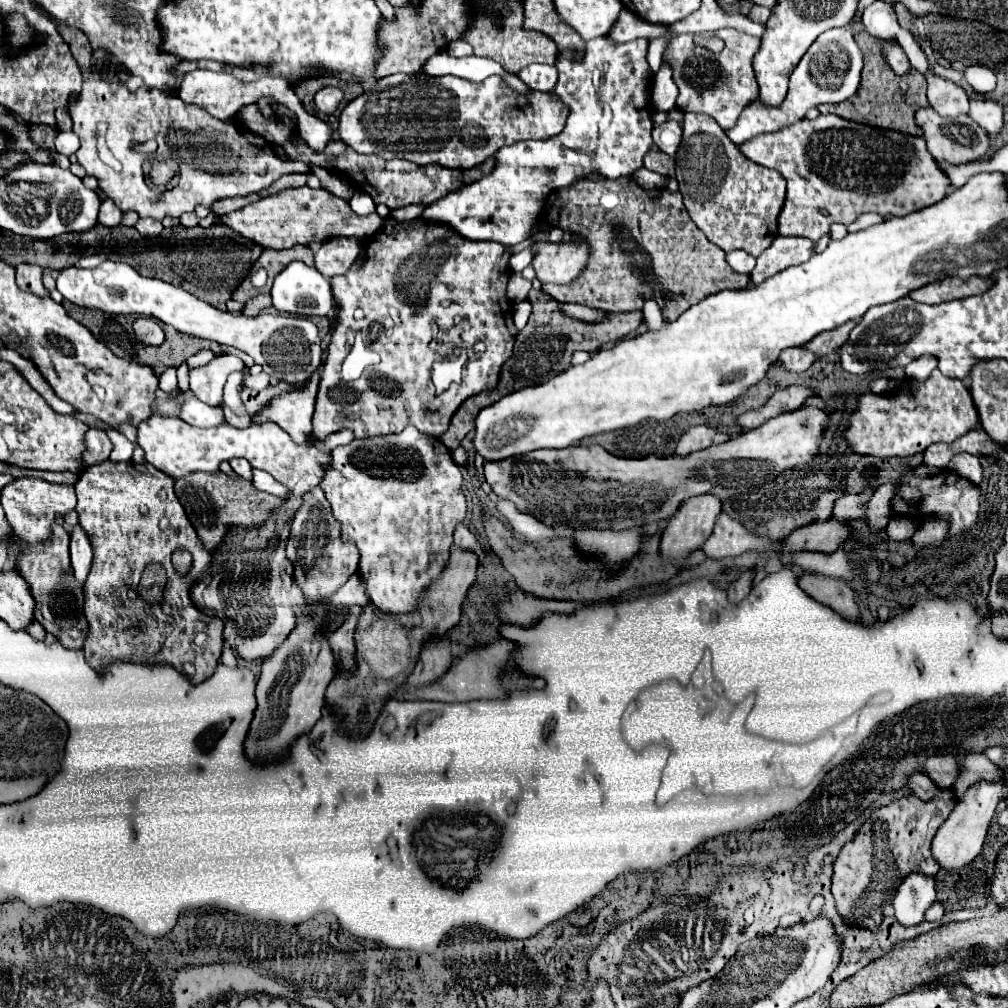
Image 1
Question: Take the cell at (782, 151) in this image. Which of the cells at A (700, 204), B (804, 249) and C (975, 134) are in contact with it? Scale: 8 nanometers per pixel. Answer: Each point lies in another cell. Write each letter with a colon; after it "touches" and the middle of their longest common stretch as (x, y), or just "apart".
A: touches (773, 169)
B: touches (796, 236)
C: touches (931, 153)

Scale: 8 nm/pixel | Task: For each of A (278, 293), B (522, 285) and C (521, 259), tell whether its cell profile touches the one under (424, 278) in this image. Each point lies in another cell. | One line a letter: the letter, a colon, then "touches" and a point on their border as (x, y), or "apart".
A: touches (332, 291)
B: touches (505, 291)
C: touches (508, 263)

